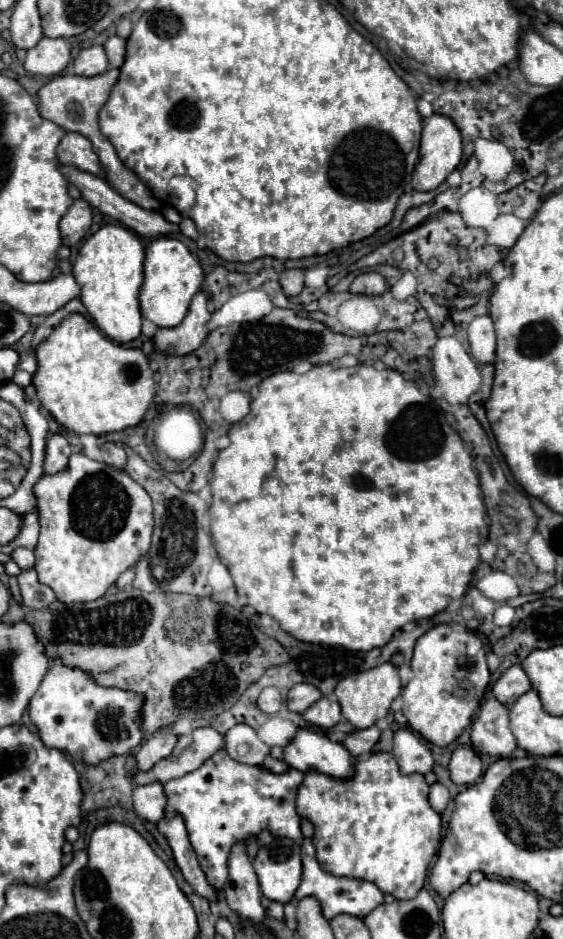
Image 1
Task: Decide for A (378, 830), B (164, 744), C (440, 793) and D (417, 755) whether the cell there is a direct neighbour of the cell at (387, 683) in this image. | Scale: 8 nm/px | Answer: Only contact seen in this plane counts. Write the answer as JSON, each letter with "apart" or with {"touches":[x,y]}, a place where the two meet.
{"A":"apart","B":"apart","C":"apart","D":"apart"}

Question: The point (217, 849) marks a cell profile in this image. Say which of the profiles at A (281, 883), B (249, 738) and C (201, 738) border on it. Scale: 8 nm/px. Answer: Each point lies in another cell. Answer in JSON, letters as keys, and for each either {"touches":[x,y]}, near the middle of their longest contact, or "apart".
{"A":{"touches":[288,838]},"B":{"touches":[250,764]},"C":{"touches":[179,777]}}

